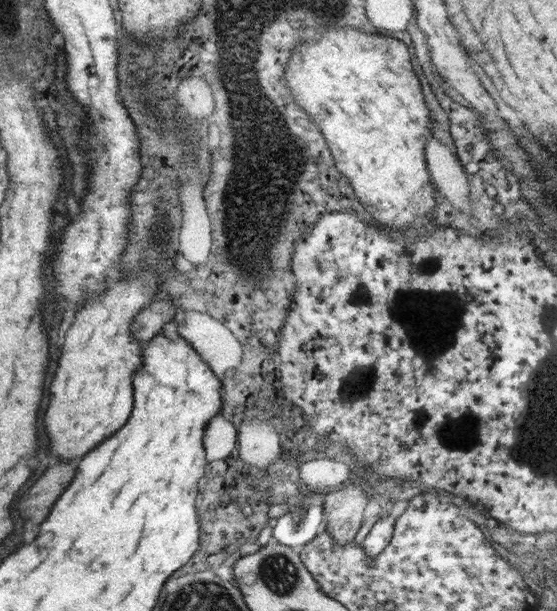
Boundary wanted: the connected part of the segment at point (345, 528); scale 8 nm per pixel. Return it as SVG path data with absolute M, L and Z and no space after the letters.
M351 482L342 490L326 494L322 504L328 516L325 530L333 534L335 542L348 544L354 540L369 501L371 500L367 499L367 495Z

